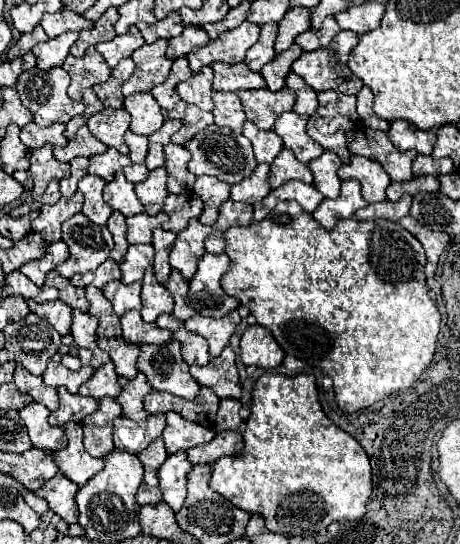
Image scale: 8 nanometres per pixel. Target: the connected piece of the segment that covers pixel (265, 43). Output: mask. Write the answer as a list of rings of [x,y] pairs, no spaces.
[[[266,22],[266,26],[262,26],[260,40],[248,50],[246,60],[244,60],[250,70],[260,72],[260,68],[264,64],[268,64],[270,60],[274,60],[274,56],[276,56],[276,52],[274,52],[276,32],[278,32],[278,24],[276,22]]]

